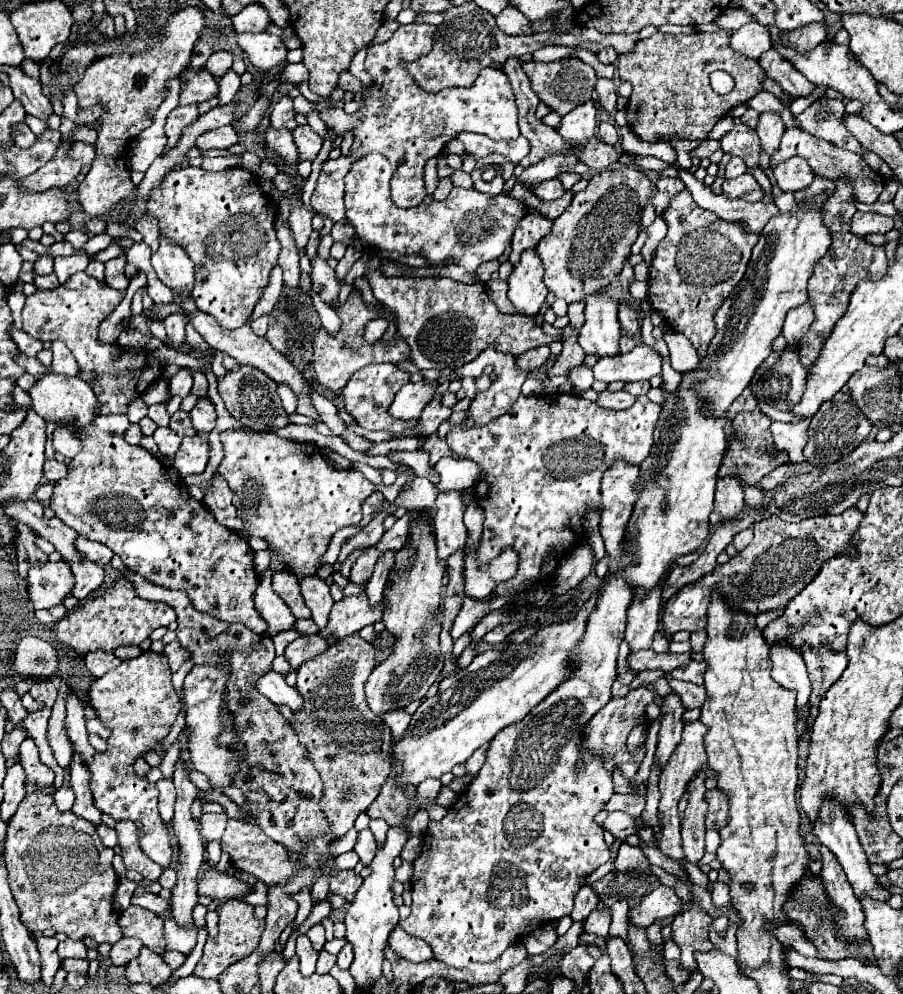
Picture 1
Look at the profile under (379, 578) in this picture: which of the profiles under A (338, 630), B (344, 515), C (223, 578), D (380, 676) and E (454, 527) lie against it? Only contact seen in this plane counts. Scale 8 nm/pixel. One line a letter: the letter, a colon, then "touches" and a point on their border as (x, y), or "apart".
A: touches (371, 601)
B: apart
C: apart
D: touches (388, 574)
E: apart

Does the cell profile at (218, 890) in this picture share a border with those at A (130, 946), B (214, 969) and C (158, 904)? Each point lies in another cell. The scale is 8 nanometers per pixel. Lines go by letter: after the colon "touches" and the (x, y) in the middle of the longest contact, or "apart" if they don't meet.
A: apart
B: touches (235, 898)
C: apart

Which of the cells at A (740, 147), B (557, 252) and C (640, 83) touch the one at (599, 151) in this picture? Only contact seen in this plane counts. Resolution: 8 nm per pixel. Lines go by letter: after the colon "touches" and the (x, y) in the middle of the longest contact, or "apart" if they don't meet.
A: apart
B: touches (604, 169)
C: apart

